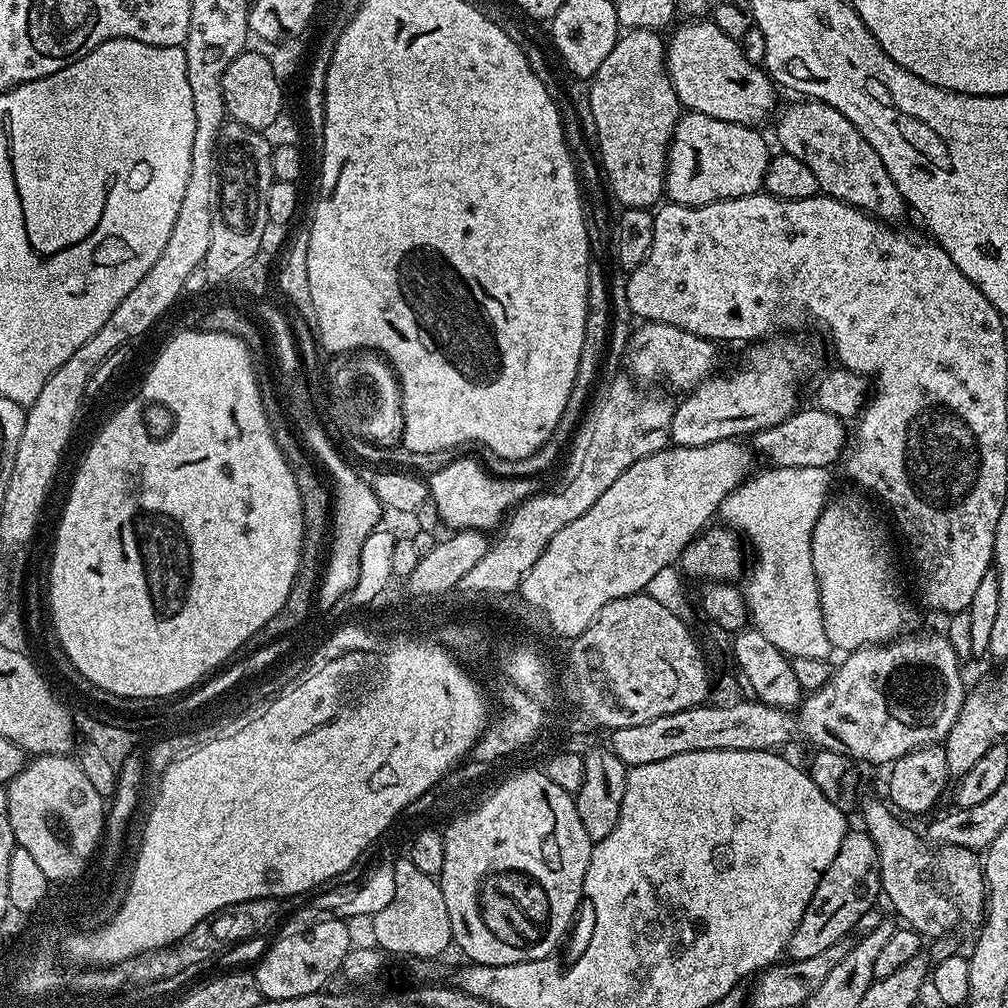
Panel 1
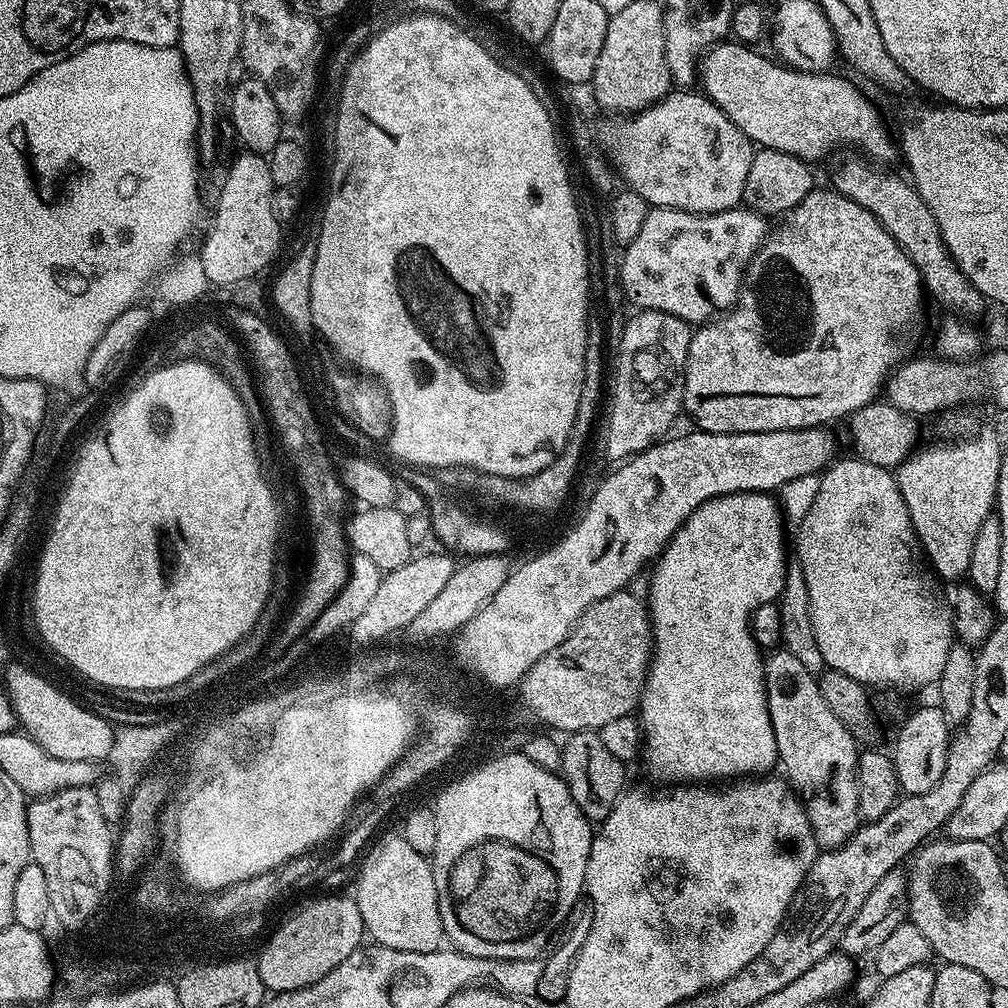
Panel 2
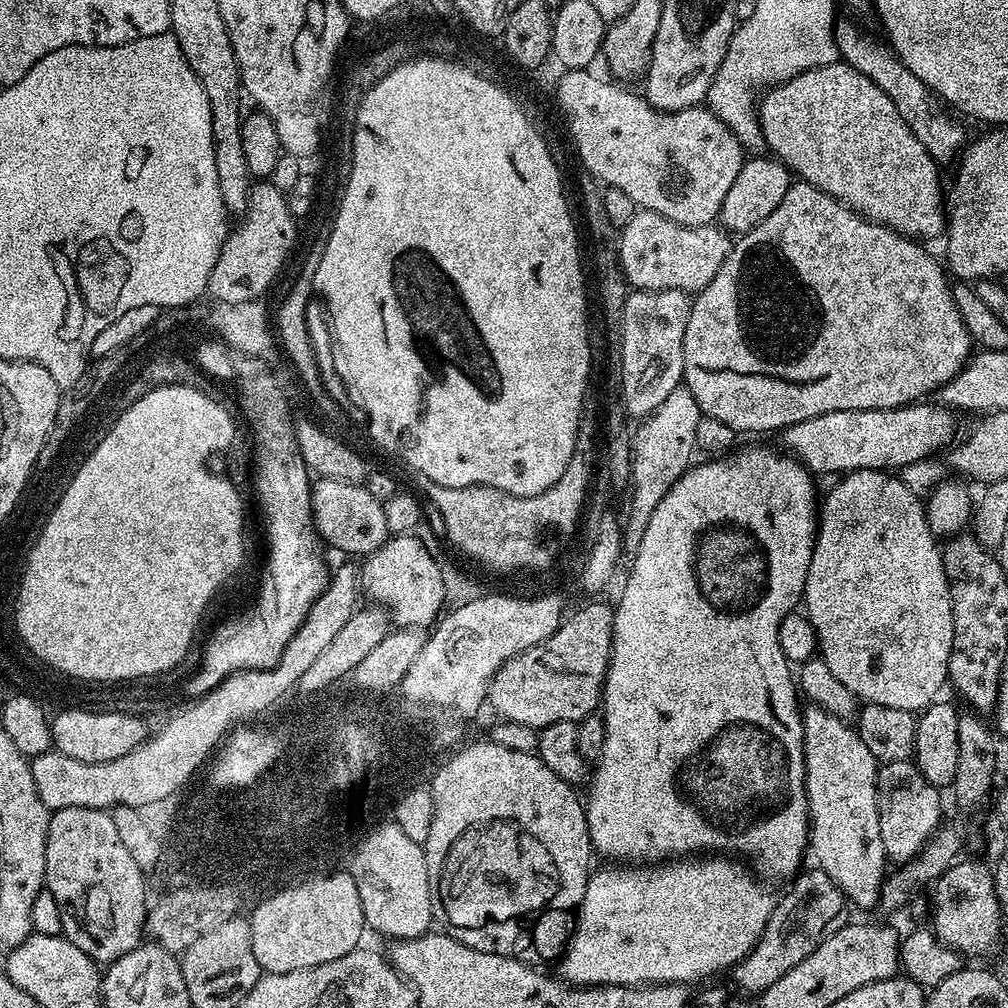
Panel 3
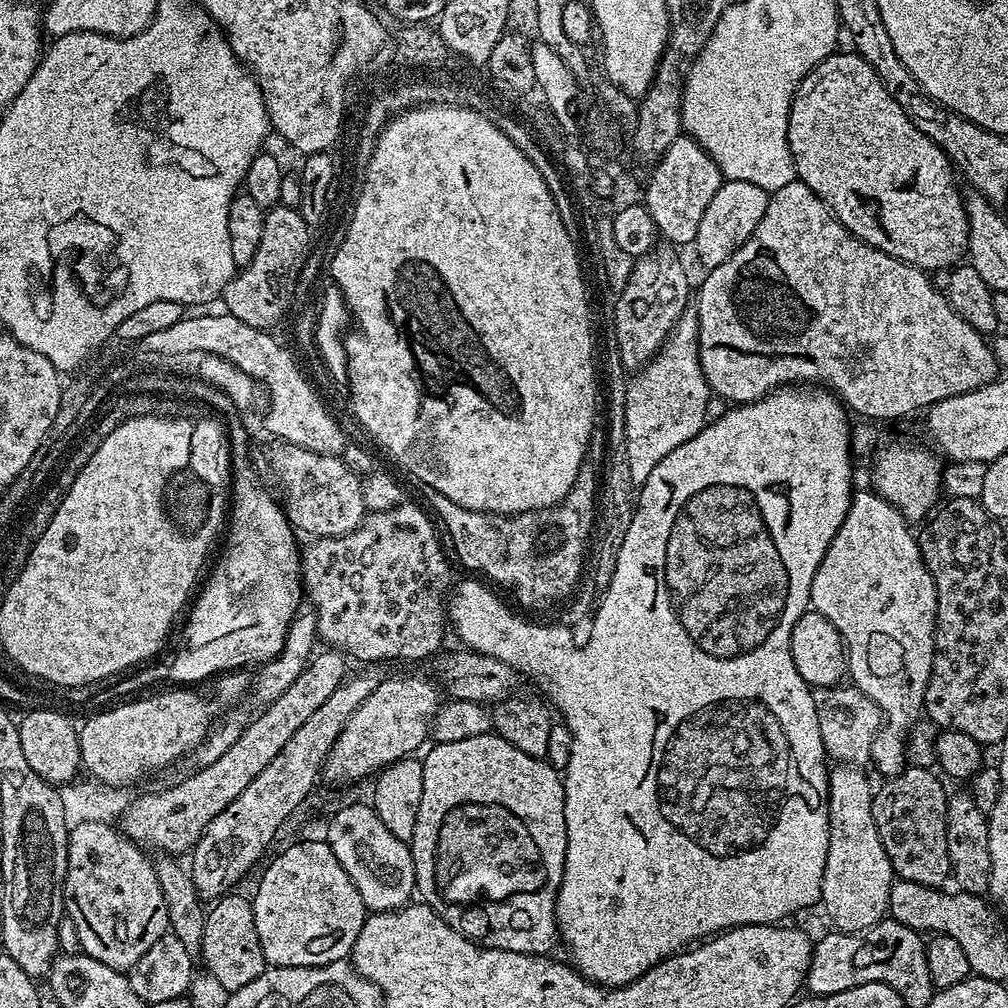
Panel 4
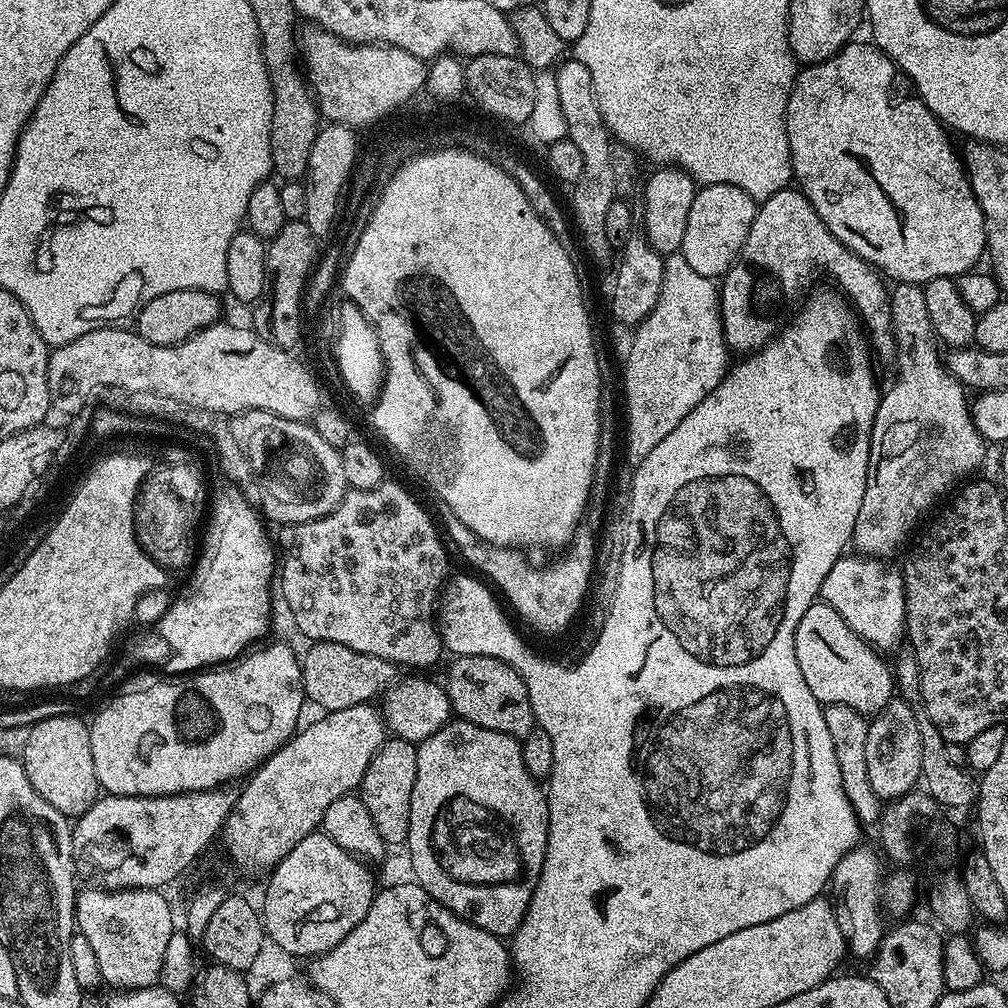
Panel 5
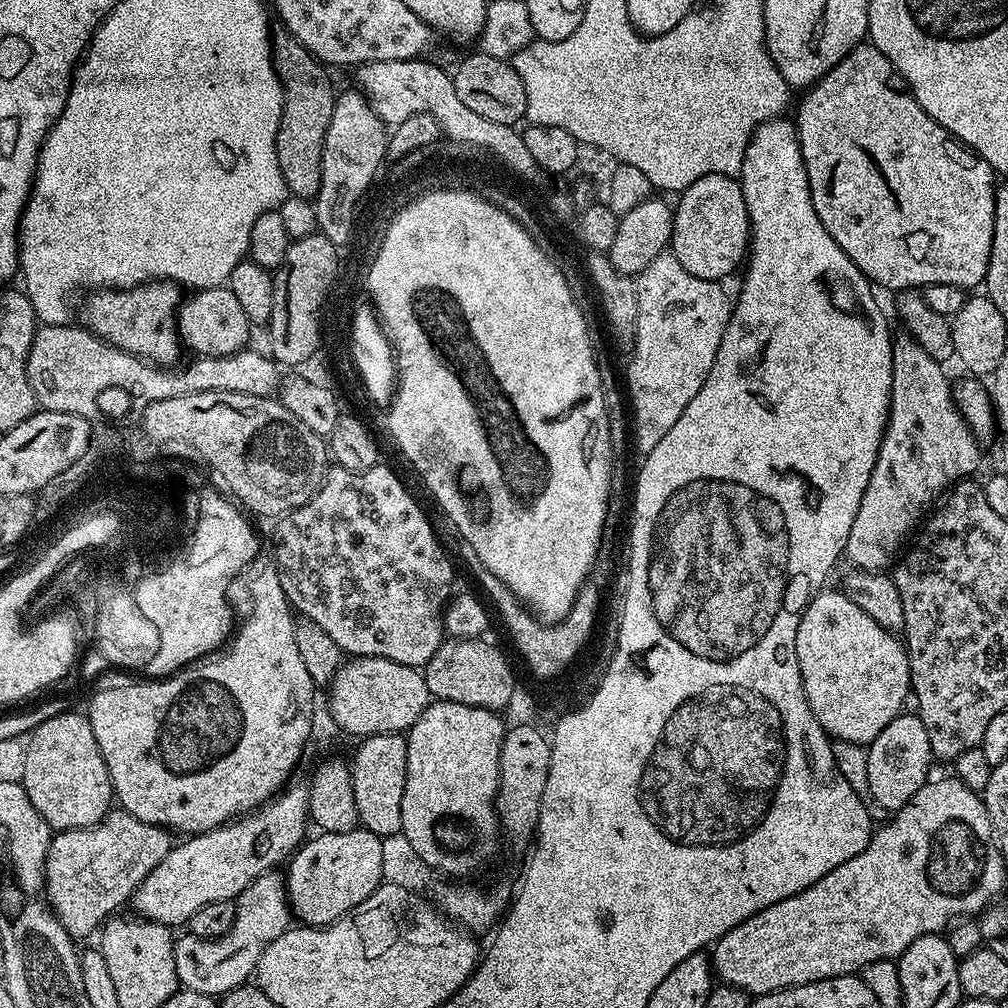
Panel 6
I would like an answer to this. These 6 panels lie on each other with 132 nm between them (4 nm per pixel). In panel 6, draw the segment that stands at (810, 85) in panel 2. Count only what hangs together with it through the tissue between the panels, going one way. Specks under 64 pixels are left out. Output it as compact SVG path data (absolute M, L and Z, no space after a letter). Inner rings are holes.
M861 42L854 51L846 54L838 66L831 68L822 79L816 81L803 93L800 109L794 115L796 136L800 140L802 158L806 166L806 178L810 198L814 202L814 210L818 210L818 218L822 218L822 226L830 230L834 242L846 250L846 254L862 270L873 285L881 284L891 290L920 290L926 284L950 282L950 286L958 286L965 290L976 290L984 283L984 275L990 262L990 246L994 234L994 202L996 201L997 173L992 171L983 158L976 155L971 148L952 137L941 124L934 122L922 106L907 91L892 88L894 69L879 50L870 42Z

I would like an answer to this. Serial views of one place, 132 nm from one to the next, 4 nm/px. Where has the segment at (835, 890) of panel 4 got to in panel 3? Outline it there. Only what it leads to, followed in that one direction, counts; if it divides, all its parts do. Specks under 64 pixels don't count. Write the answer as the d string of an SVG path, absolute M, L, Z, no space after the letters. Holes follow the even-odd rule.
M813 704L805 707L801 716L811 855L812 852L816 855L815 863L839 888L840 895L849 905L875 909L880 903L880 891L886 879L886 853L880 833L880 811L876 801L879 763L847 721L842 721Z

